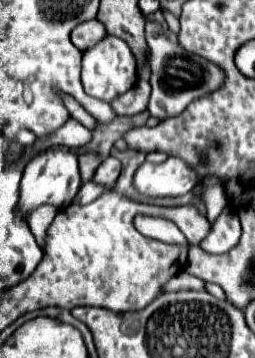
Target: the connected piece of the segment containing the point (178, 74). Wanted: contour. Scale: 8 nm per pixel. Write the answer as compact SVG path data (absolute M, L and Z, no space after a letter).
M149 21L145 35L147 35L147 43L149 43L151 87L153 87L147 109L153 117L157 117L157 119L175 117L181 111L185 111L185 107L189 103L193 103L195 99L199 99L203 95L217 91L217 87L221 87L221 83L225 83L225 71L221 71L221 67L217 67L217 63L213 63L205 57L199 57L195 53L189 53L181 45L171 43L159 23Z

